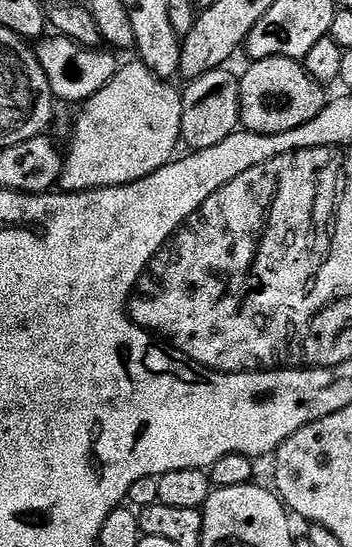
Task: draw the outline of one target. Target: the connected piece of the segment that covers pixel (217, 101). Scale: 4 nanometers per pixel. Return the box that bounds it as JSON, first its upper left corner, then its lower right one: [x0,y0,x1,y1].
[180,68,241,151]

